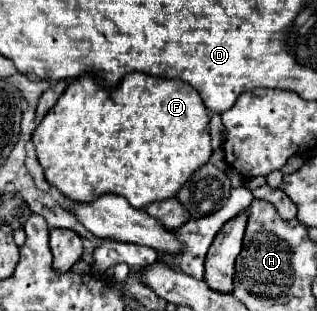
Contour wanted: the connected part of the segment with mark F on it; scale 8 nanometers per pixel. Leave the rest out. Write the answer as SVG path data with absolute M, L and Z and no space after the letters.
M89 74L77 78L45 114L31 138L45 180L65 198L79 204L93 202L103 194L123 196L133 208L145 208L151 202L173 198L187 178L207 164L211 156L211 118L201 96L195 92L181 80L163 80L149 74L129 74L117 90L101 90Z

